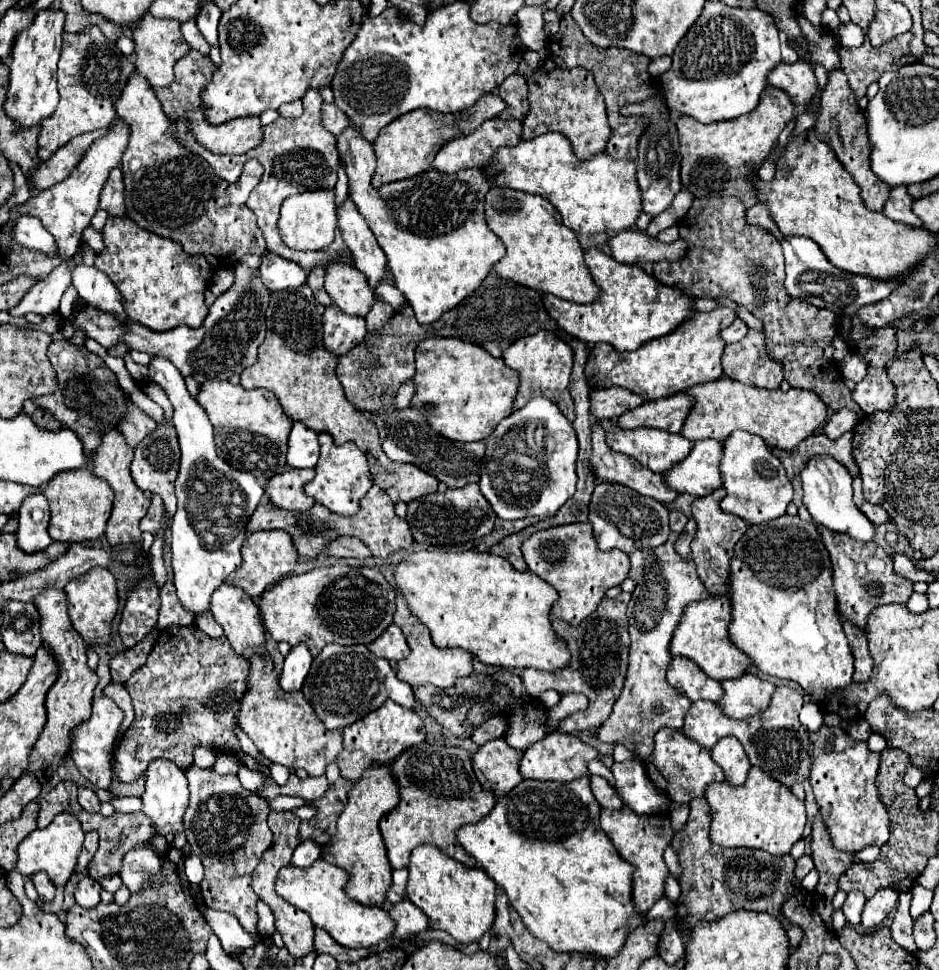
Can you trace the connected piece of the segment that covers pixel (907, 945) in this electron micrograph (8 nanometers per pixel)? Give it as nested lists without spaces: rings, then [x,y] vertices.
[[[911,891],[899,894],[899,905],[897,905],[897,913],[891,925],[891,935],[895,939],[895,943],[899,943],[903,949],[907,949],[909,953],[917,953],[917,945],[913,941],[913,919],[910,915],[910,905],[912,900]]]

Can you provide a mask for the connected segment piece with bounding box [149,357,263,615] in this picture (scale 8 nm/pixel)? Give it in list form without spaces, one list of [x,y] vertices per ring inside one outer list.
[[[153,357],[149,379],[155,381],[173,403],[173,427],[179,437],[181,465],[175,481],[177,513],[171,521],[171,553],[175,589],[185,609],[195,615],[209,609],[213,591],[241,565],[241,545],[247,537],[247,523],[263,497],[259,481],[247,473],[227,465],[215,451],[213,425],[203,407],[189,395],[181,373],[163,357]]]

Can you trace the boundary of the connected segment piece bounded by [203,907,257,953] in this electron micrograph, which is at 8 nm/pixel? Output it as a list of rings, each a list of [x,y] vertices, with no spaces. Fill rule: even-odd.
[[[203,907],[203,917],[207,919],[209,927],[219,937],[219,941],[221,941],[221,945],[223,945],[223,949],[227,953],[231,949],[249,949],[249,947],[253,947],[257,943],[253,935],[243,931],[243,927],[239,925],[237,917],[231,915],[231,913]]]

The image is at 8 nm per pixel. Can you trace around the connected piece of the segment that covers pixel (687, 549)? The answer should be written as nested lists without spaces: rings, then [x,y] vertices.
[[[689,519],[687,525],[685,525],[685,529],[683,529],[683,533],[681,533],[681,537],[675,543],[675,551],[683,559],[691,559],[691,541],[693,541],[695,533],[697,533],[697,523],[695,523],[695,519]]]

